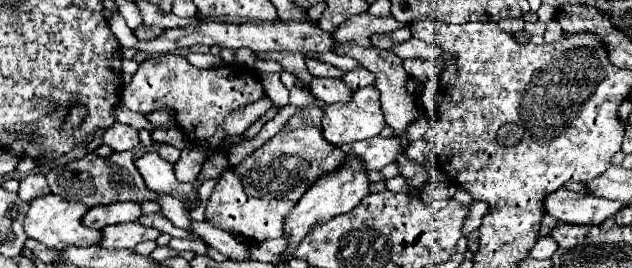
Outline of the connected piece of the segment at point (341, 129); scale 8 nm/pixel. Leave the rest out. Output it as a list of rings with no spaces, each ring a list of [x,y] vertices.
[[[364,87],[352,93],[352,103],[324,105],[324,137],[334,145],[354,143],[376,137],[384,129],[380,93],[376,87]]]

